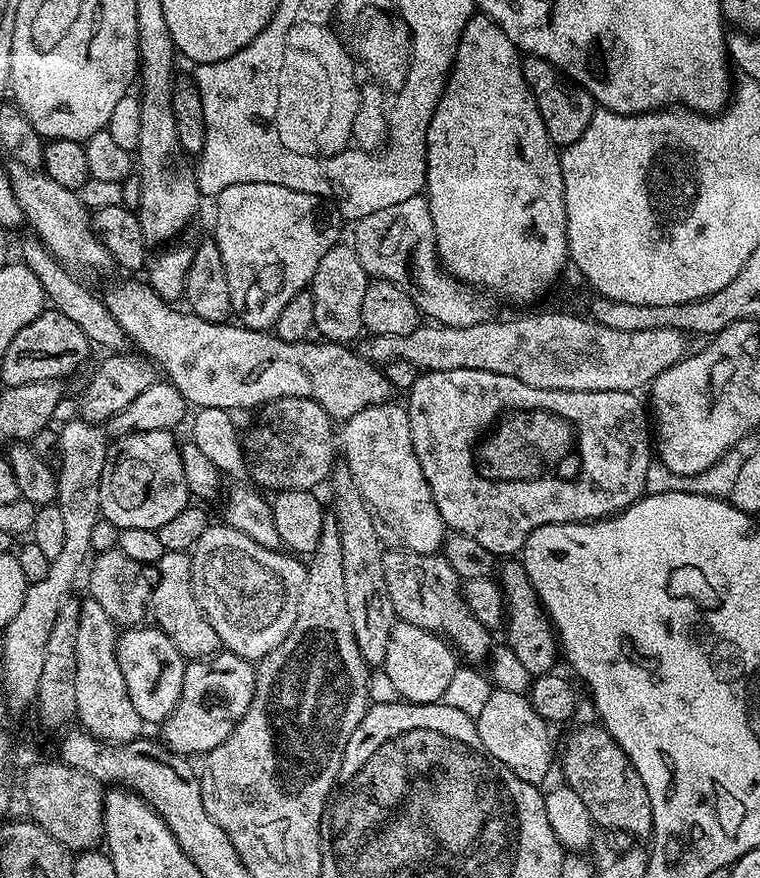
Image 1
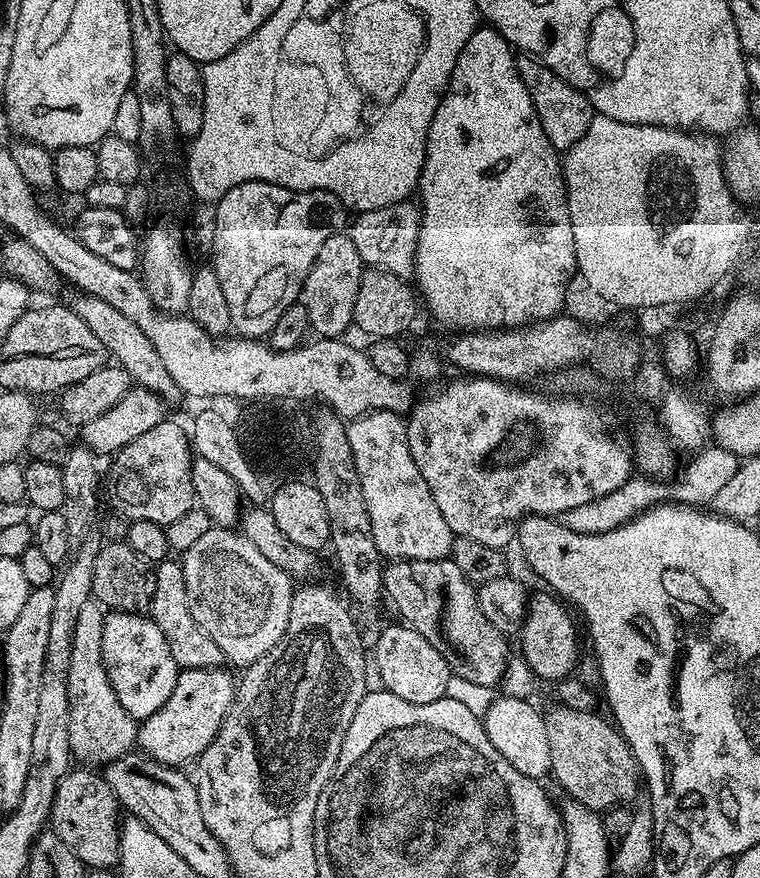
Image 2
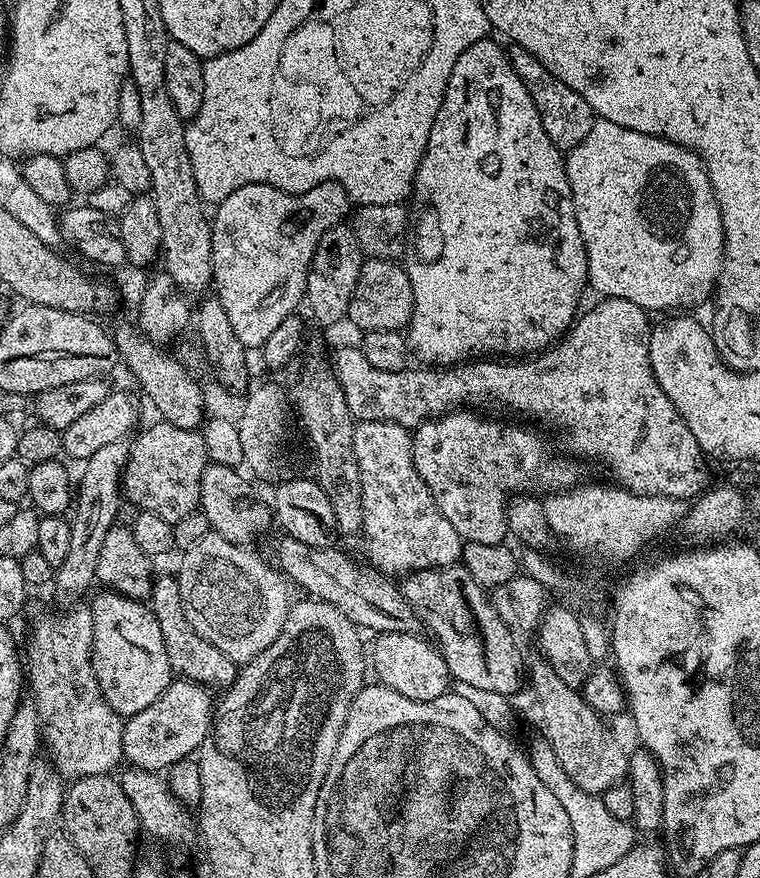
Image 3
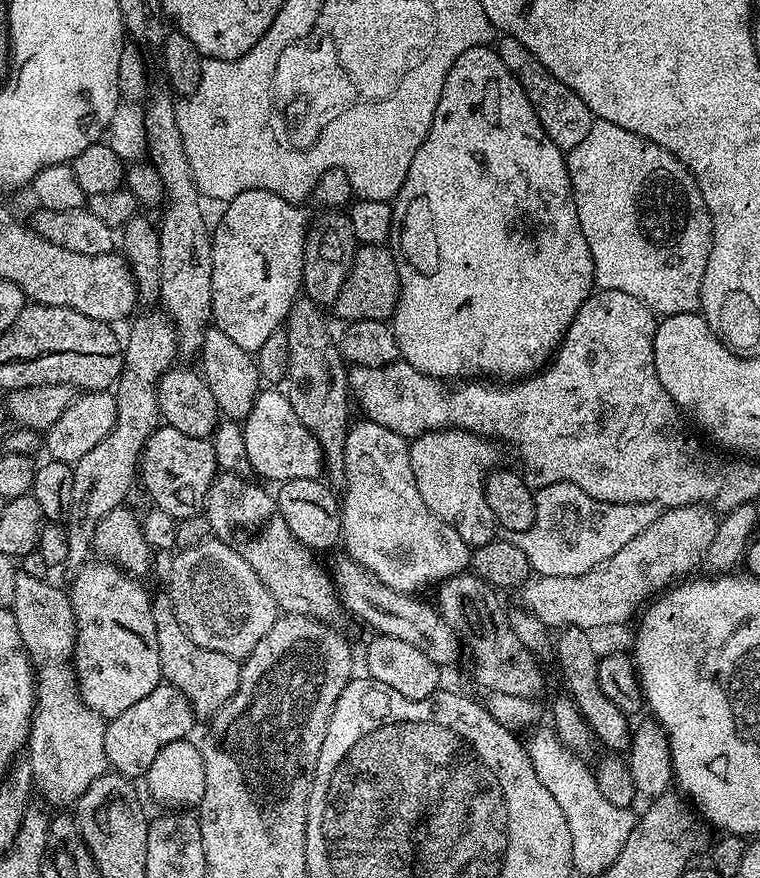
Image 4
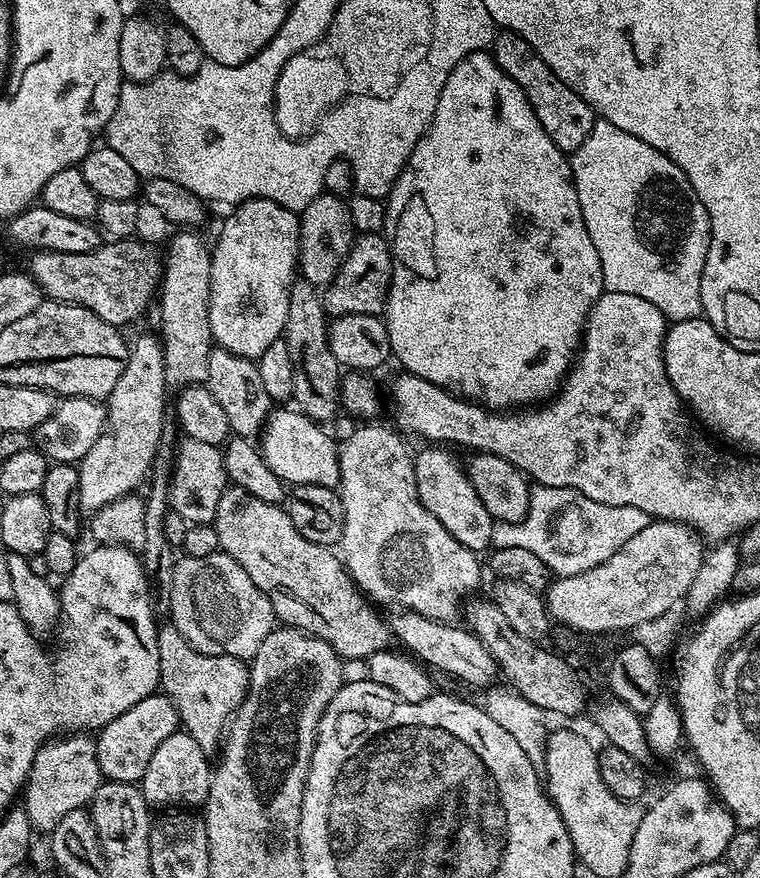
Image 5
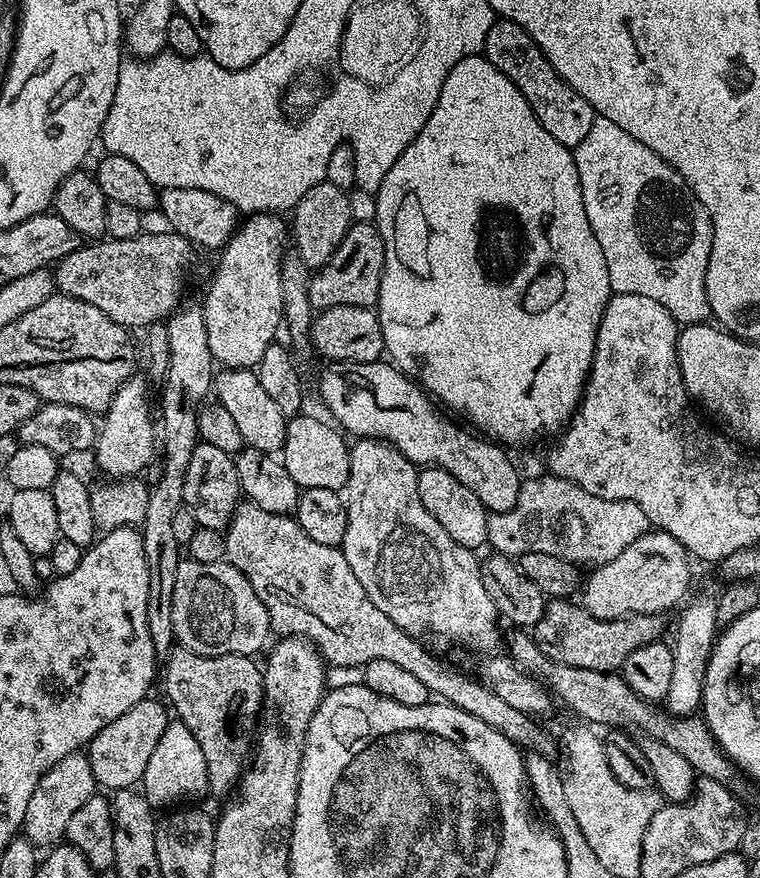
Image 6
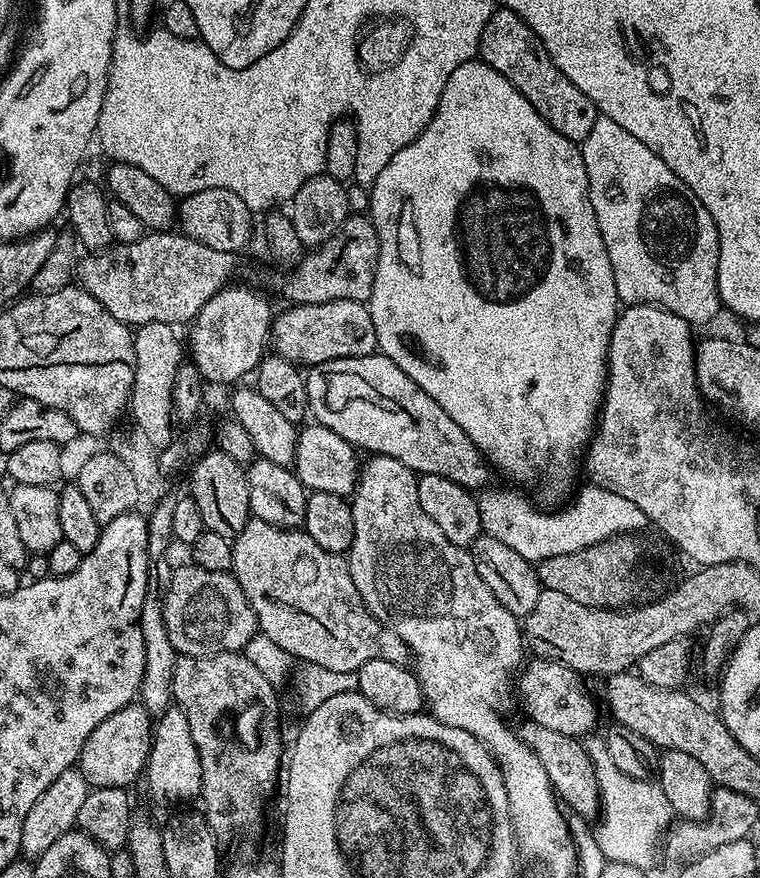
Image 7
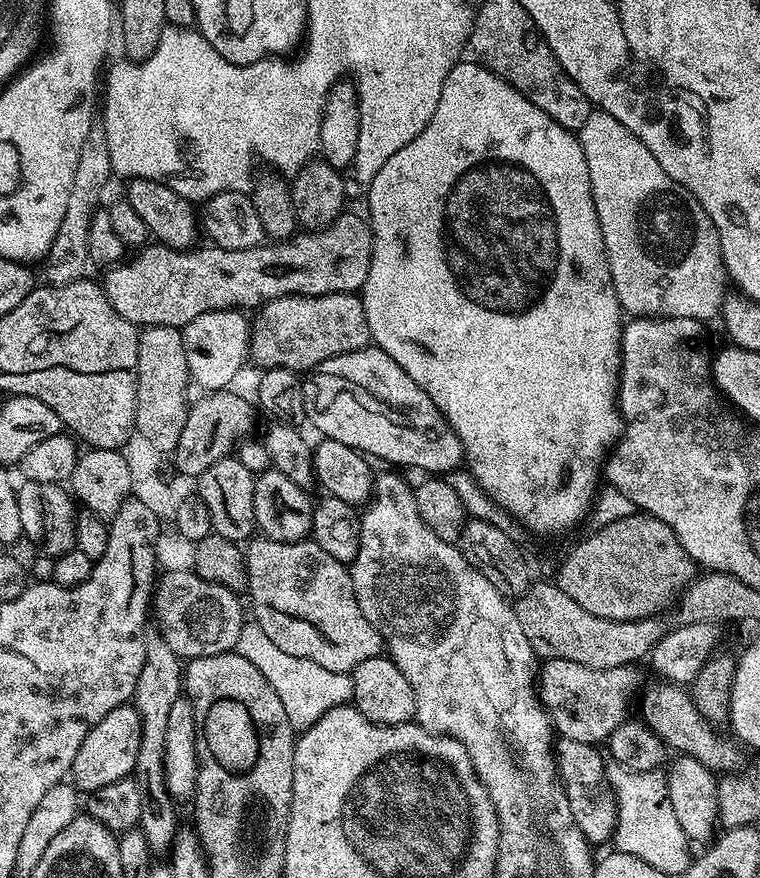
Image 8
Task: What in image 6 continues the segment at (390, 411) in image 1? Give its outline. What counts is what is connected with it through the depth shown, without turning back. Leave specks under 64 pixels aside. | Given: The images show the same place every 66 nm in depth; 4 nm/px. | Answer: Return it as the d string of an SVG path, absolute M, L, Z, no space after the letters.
M360 438L355 443L350 448L346 489L348 525L342 551L346 562L350 562L350 570L354 570L358 582L362 582L362 590L370 594L370 602L374 602L390 622L411 636L441 636L452 644L473 648L479 654L491 653L500 640L501 621L490 594L486 594L486 586L482 586L481 561L477 553L466 546L458 546L458 542L438 526L430 510L422 506L422 498L418 498L417 465L411 464L385 440Z

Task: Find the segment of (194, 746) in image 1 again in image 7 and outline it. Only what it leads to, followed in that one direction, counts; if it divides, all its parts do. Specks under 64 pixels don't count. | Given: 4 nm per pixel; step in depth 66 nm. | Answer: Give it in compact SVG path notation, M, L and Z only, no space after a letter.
M133 702L122 706L106 722L98 722L98 727L90 738L86 738L86 746L82 746L82 754L78 761L80 773L92 788L127 789L148 767L148 755L152 749L152 733L154 718L144 705Z

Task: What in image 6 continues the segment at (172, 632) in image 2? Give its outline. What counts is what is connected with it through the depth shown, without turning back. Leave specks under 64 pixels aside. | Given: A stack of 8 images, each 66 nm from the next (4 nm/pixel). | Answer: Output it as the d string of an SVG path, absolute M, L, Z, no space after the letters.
M177 647L162 664L167 703L176 704L175 715L196 733L206 754L208 786L213 793L231 793L250 756L250 741L264 702L264 674L256 662L251 656L203 656Z

